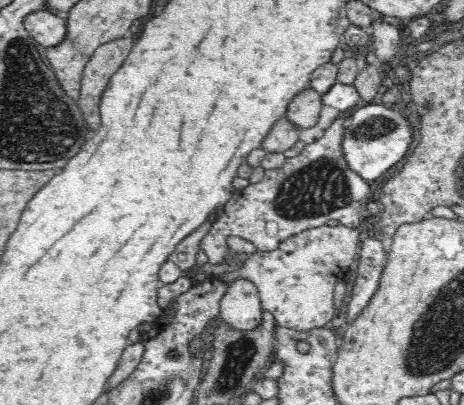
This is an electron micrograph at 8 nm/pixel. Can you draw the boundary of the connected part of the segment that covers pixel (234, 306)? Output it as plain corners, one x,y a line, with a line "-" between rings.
237,278
227,286
219,309
220,320
241,331
256,327
264,311
255,284
247,278

